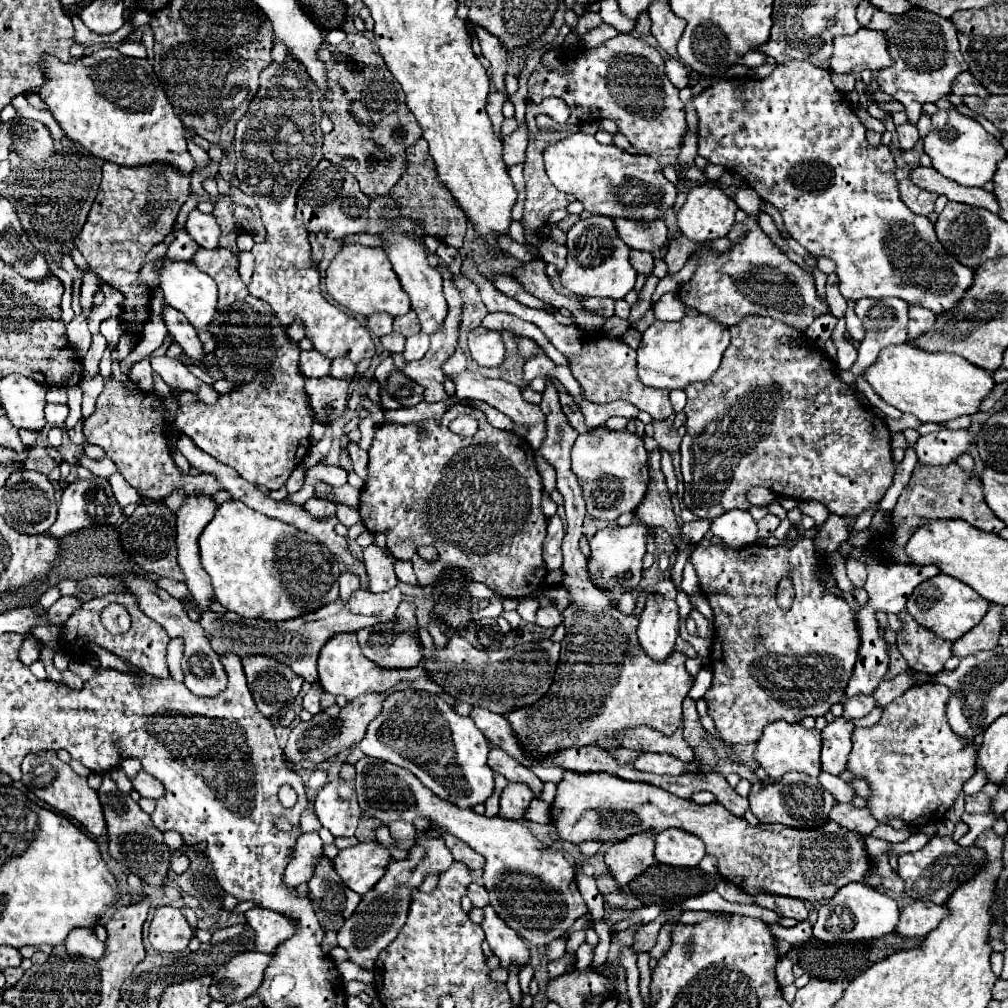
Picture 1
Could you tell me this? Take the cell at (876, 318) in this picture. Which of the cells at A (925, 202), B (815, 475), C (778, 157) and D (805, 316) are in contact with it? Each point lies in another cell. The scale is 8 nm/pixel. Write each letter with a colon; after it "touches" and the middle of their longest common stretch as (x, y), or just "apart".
A: apart
B: touches (843, 381)
C: touches (884, 297)
D: apart

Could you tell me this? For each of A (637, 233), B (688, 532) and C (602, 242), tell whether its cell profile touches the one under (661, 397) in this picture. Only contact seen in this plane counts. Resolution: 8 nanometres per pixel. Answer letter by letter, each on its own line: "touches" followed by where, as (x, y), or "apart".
A: apart
B: apart
C: apart

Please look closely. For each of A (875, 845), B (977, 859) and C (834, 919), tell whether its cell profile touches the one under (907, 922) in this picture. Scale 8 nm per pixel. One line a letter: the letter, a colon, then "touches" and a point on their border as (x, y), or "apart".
A: apart
B: touches (928, 900)
C: touches (898, 920)

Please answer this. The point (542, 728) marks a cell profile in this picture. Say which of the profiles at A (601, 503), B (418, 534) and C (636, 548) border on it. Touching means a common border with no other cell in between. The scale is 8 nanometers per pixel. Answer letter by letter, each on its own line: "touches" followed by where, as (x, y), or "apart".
A: touches (576, 476)
B: touches (567, 594)
C: touches (593, 582)

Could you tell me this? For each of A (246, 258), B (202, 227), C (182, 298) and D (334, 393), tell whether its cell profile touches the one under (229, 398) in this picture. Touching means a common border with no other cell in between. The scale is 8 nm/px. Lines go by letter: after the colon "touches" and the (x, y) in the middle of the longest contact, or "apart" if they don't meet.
A: touches (239, 271)
B: touches (210, 248)
C: touches (211, 278)
D: touches (308, 396)

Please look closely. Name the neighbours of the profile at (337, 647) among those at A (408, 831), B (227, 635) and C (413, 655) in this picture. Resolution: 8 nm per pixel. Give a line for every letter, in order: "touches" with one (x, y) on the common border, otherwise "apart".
A: apart
B: touches (324, 644)
C: touches (375, 662)

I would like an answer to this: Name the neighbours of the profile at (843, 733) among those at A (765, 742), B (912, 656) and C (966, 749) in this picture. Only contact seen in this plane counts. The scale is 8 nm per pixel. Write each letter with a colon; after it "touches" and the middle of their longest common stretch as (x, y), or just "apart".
A: touches (820, 751)
B: apart
C: touches (850, 750)

